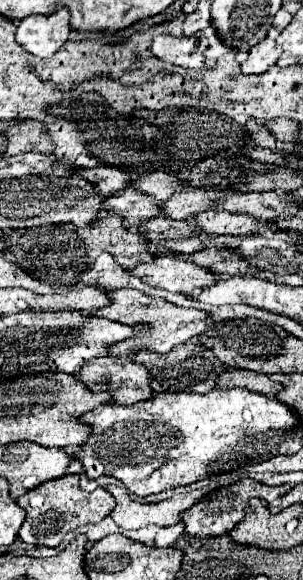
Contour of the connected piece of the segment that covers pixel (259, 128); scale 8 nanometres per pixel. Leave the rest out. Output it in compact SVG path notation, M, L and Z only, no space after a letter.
M248 120L248 132L252 136L252 140L258 144L258 146L264 146L264 148L276 148L276 138L274 134L264 126L264 124L258 124L256 120Z

